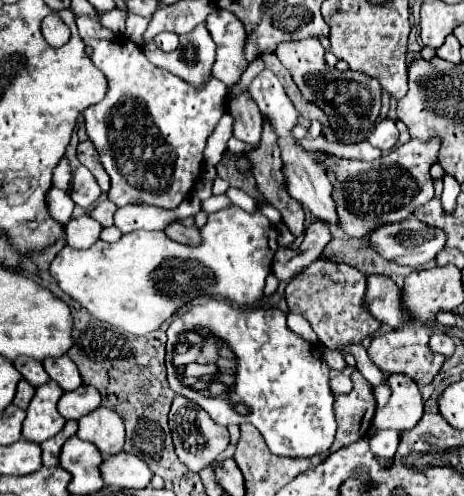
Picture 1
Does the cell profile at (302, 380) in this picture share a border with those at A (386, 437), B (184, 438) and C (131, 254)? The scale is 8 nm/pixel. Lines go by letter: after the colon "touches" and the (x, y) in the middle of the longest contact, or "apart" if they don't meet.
A: apart
B: touches (203, 409)
C: touches (235, 304)

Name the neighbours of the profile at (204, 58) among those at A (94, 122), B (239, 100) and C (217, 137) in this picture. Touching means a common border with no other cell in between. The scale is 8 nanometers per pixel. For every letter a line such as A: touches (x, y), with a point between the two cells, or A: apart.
A: touches (172, 72)
B: apart
C: apart

